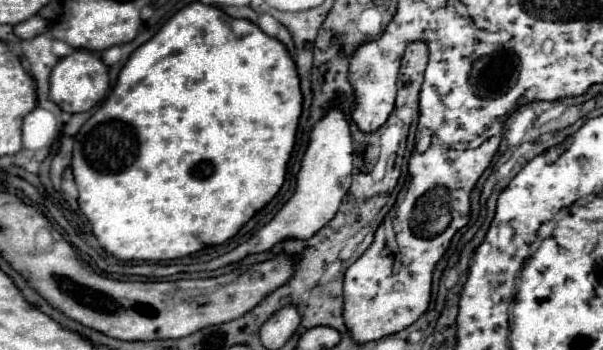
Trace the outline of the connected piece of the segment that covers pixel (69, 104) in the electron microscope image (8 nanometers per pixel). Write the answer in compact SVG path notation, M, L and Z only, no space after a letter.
M73 50L69 56L59 60L49 76L49 100L53 100L63 112L77 114L97 106L109 88L109 74L103 60L89 50Z

